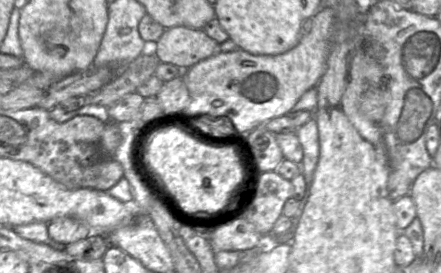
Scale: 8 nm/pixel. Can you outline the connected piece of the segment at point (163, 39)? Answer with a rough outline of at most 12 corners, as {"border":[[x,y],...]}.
{"border":[[165,29],[148,44],[160,63],[189,69],[221,52],[203,29]]}

